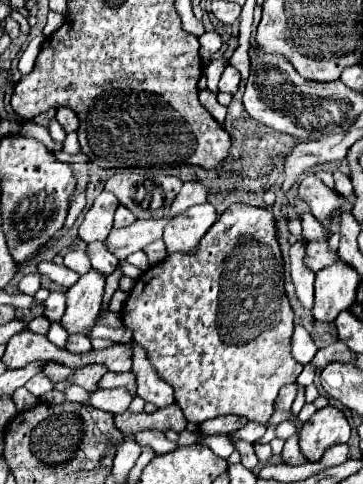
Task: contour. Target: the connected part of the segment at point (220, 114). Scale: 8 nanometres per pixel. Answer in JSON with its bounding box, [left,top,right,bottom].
[199,89,227,123]

